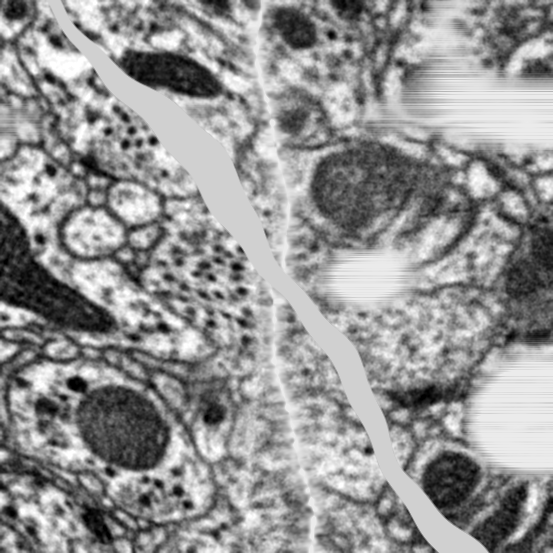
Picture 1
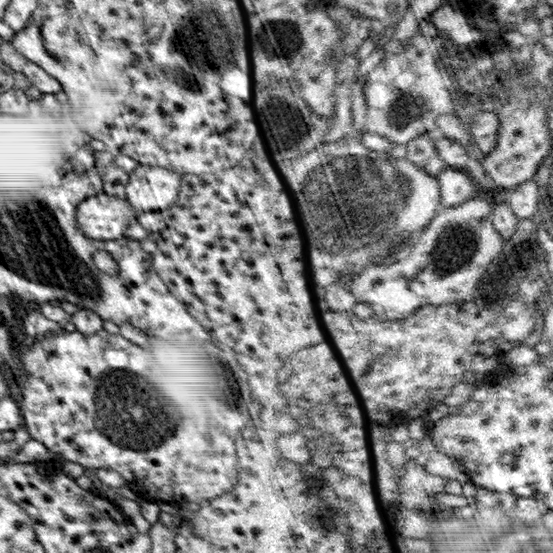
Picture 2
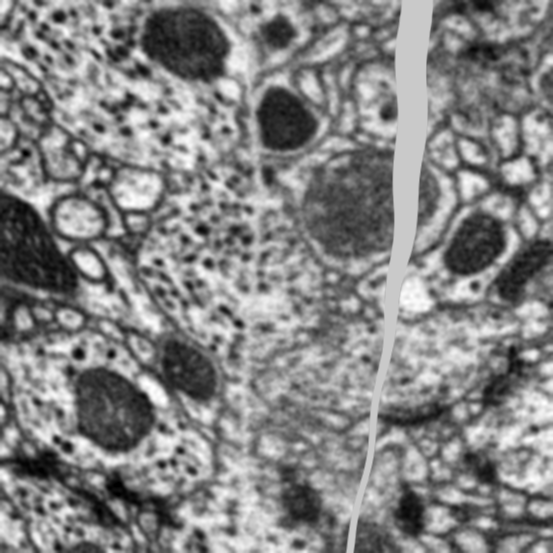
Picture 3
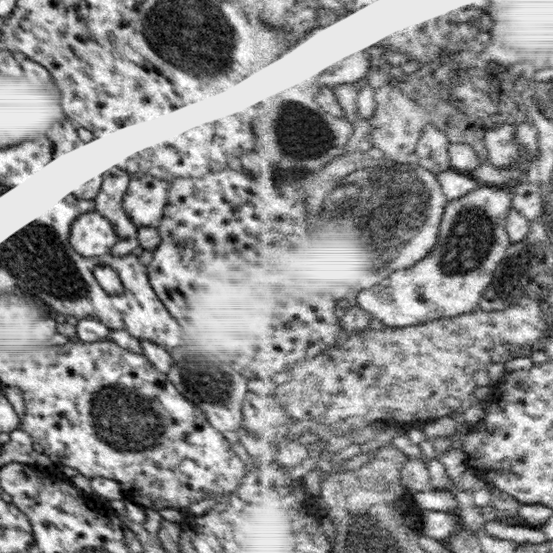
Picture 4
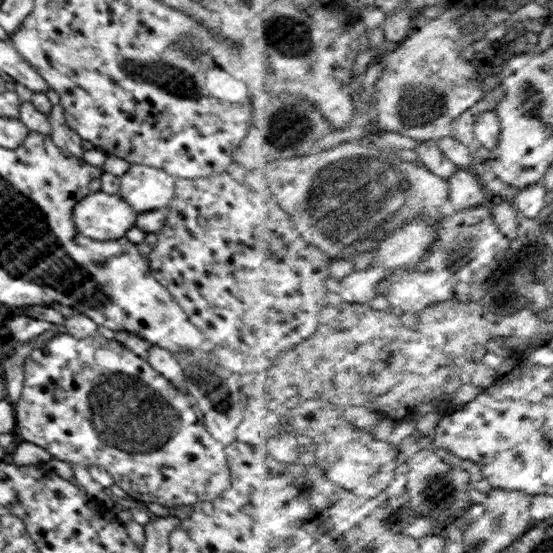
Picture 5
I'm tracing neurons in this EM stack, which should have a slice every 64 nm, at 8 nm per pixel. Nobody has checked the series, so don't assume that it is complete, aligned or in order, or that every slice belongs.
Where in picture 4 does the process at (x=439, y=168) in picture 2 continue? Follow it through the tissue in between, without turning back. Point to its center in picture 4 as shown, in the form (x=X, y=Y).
(x=434, y=147)

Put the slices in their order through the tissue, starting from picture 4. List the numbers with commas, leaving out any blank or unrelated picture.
4, 3, 2, 5, 1

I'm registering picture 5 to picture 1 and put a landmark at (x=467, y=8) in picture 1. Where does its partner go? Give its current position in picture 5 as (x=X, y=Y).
(x=461, y=19)

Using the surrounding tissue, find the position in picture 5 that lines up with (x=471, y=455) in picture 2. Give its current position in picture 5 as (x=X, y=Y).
(x=483, y=452)

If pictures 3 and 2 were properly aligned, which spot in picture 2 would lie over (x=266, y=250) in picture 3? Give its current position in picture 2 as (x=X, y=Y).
(x=283, y=248)

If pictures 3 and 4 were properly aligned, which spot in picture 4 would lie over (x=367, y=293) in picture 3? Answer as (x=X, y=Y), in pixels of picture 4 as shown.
(x=375, y=300)

